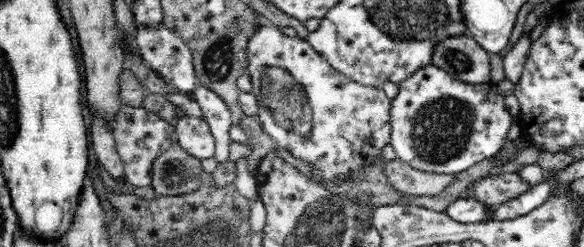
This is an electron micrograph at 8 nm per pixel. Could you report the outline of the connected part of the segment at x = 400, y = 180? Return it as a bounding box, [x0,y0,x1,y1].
[383,158,454,196]

